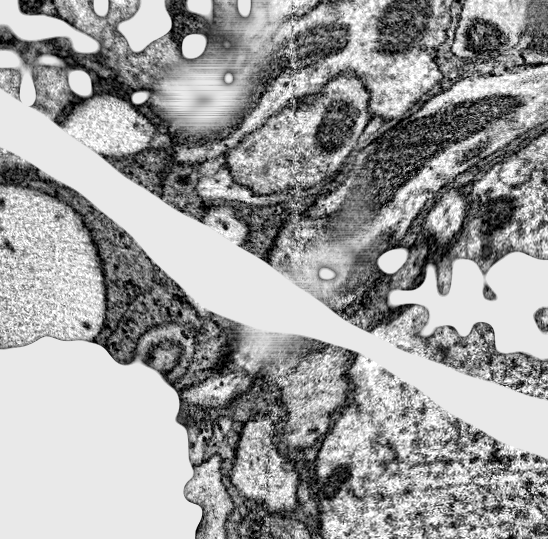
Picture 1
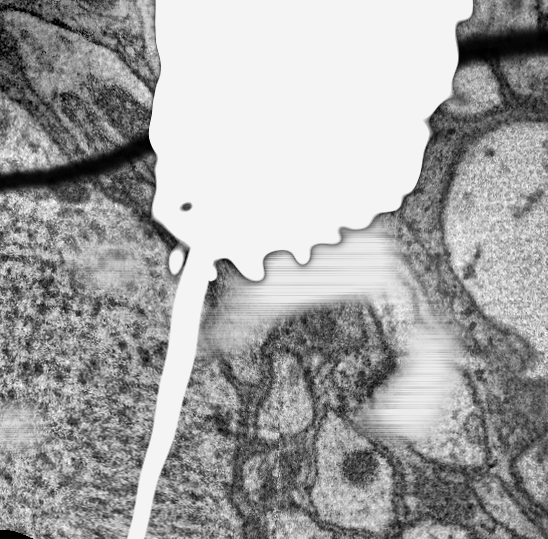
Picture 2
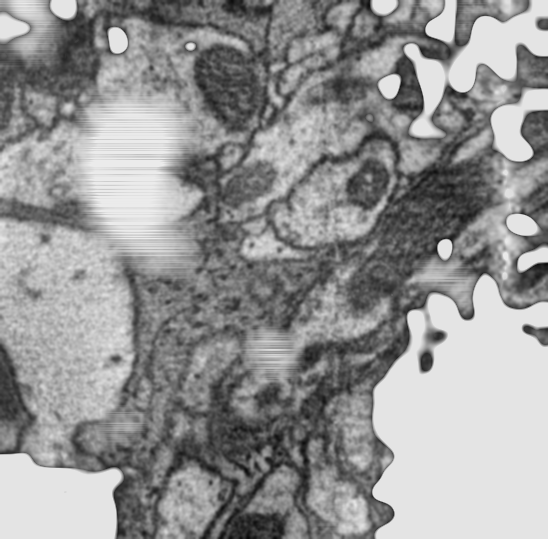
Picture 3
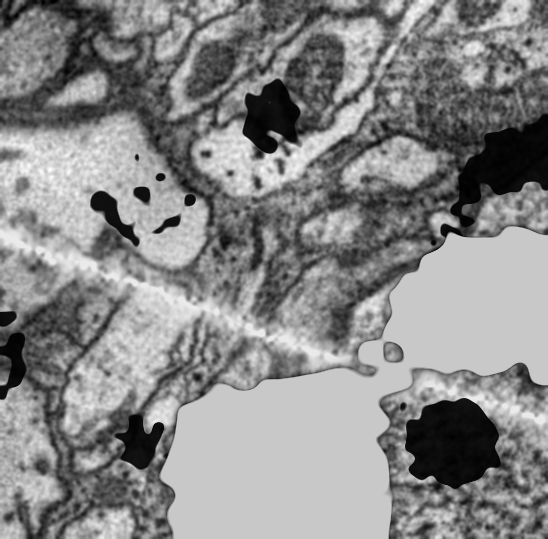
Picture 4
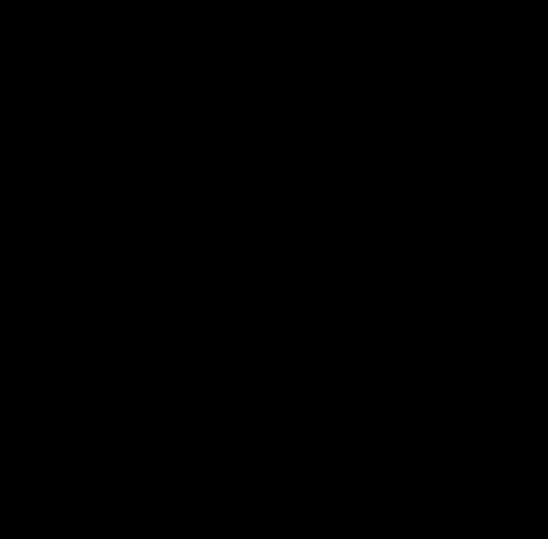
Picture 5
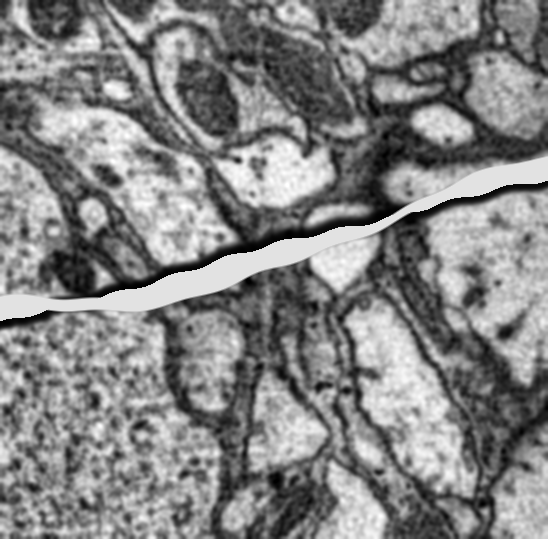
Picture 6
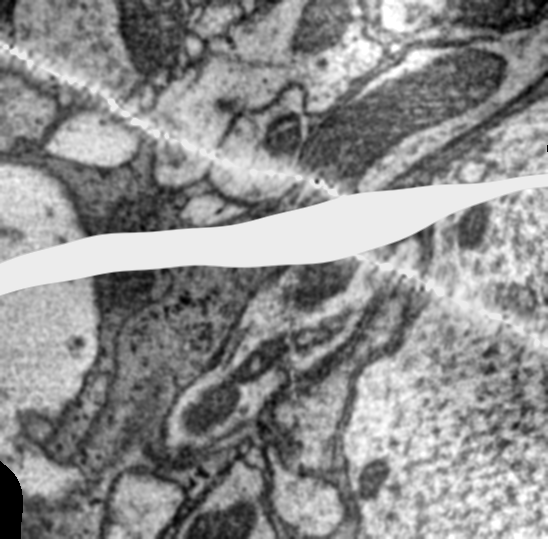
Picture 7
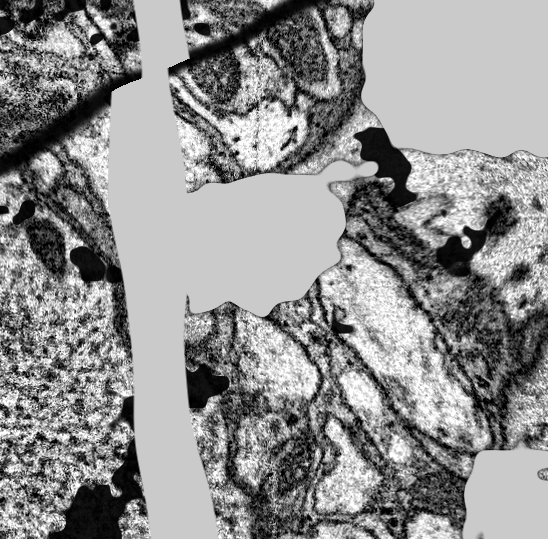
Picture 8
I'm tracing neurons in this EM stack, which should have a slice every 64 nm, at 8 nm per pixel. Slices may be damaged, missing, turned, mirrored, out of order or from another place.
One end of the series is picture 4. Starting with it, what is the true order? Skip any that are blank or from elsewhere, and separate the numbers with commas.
4, 8, 6, 2, 1, 3, 7

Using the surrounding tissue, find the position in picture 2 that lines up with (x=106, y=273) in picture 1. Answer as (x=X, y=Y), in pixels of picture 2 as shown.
(x=444, y=212)

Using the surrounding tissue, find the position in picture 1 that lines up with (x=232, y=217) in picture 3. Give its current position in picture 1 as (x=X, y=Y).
(x=182, y=161)

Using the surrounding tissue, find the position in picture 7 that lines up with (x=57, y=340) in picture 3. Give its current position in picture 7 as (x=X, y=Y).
(x=35, y=315)

